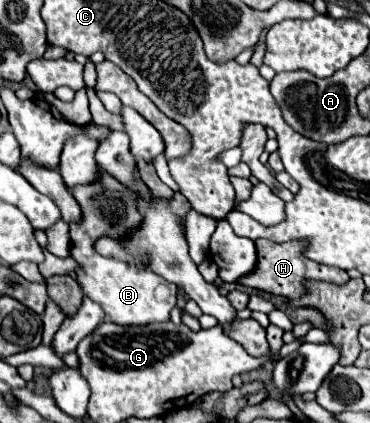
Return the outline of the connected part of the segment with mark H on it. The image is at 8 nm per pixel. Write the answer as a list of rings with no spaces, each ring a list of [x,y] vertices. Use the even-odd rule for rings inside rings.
[[[257,240],[257,256],[259,256],[259,272],[255,276],[247,276],[247,280],[239,280],[245,286],[267,290],[285,298],[299,298],[303,296],[303,280],[325,280],[325,282],[337,282],[345,284],[349,280],[349,274],[341,268],[327,268],[323,264],[315,264],[307,260],[299,252],[299,244],[295,242],[285,242],[285,244],[275,244],[269,240]]]

